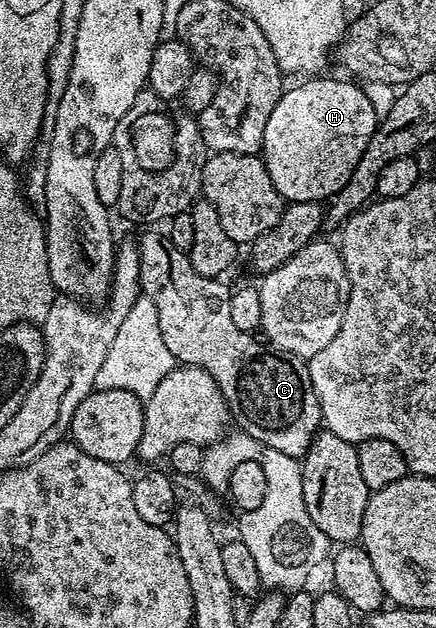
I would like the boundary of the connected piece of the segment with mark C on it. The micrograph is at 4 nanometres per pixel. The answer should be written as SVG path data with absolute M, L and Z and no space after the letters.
M155 228L148 230L151 230L148 234L137 238L141 260L139 289L142 297L153 300L153 305L157 307L157 324L161 324L161 337L169 347L169 352L173 352L176 363L205 368L205 372L209 372L209 376L217 380L217 388L221 388L227 409L231 411L231 422L239 425L236 427L242 433L248 434L255 442L277 448L277 452L285 452L285 456L302 459L315 435L319 433L323 421L307 362L268 348L252 332L241 332L241 328L237 328L237 324L233 324L233 319L229 316L231 290L226 286L226 281L203 278L201 272L193 268L188 251L178 250L166 233L158 234L155 231L158 229Z

